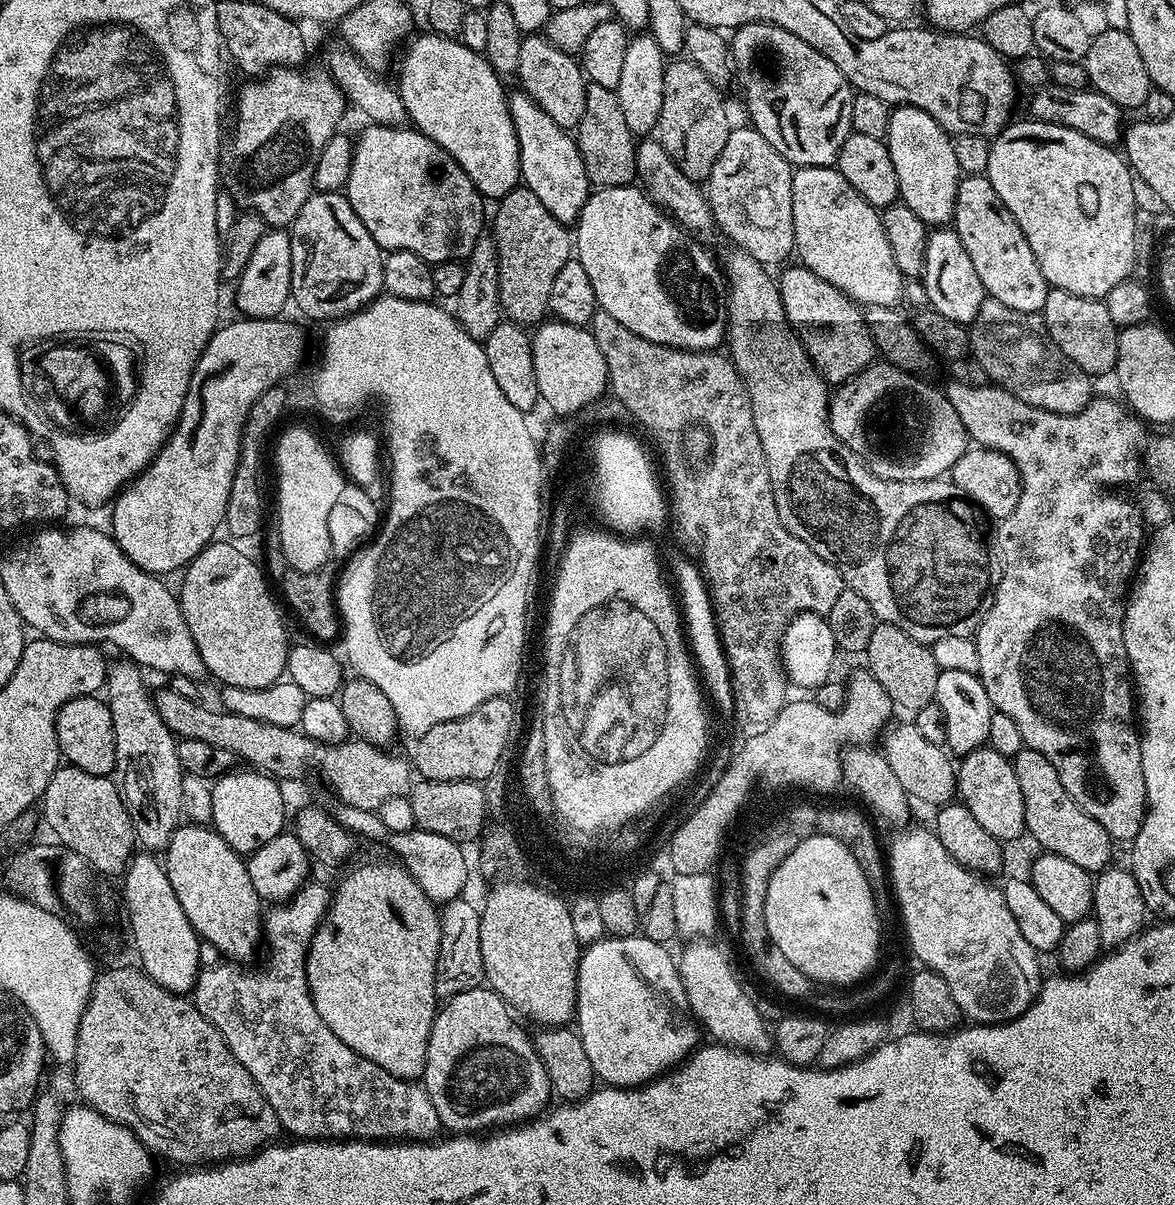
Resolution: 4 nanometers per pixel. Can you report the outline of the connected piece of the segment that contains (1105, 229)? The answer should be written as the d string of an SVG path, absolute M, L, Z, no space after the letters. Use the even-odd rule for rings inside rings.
M1031 118L1018 120L1009 123L1008 127L1001 130L999 136L991 141L992 149L986 173L987 178L994 186L998 198L1002 198L1006 210L1010 210L1013 220L1018 222L1022 234L1026 234L1026 242L1030 242L1030 250L1034 250L1034 258L1038 258L1038 266L1049 286L1058 290L1070 290L1070 294L1078 294L1091 300L1099 300L1107 292L1114 290L1114 286L1118 286L1118 282L1129 279L1134 272L1134 254L1136 253L1134 250L1134 230L1136 229L1136 213L1138 211L1136 188L1132 185L1134 173L1128 167L1125 157L1115 147L1094 142L1090 138L1086 138L1086 134L1078 134L1078 130L1070 130L1066 126L1054 126Z

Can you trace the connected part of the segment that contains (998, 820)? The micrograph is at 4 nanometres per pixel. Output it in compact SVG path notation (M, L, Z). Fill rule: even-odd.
M987 746L974 750L959 761L956 769L956 790L959 803L964 804L966 810L970 810L970 814L974 814L974 818L980 823L982 830L986 830L986 834L990 834L1001 842L1016 840L1020 835L1022 837L1025 835L1026 802L1022 802L1022 790L1018 786L1018 774L1014 774L1014 766L1009 757L998 754L998 750Z

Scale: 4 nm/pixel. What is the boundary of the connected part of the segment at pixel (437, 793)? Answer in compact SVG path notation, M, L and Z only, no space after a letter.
M417 779L407 798L410 802L410 810L414 810L417 828L442 834L442 838L450 838L457 842L475 841L481 835L490 816L488 815L490 803L484 793L484 785L475 780L434 782Z

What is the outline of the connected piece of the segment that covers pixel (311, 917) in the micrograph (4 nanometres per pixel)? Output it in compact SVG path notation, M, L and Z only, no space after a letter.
M315 878L309 879L305 884L299 888L296 893L292 896L292 899L287 902L280 902L277 903L275 906L269 907L272 908L263 913L262 916L262 940L263 943L266 945L268 944L268 952L269 956L265 958L264 964L260 964L257 968L248 968L252 966L245 966L243 963L240 962L220 962L224 964L212 964L209 966L201 967L200 972L196 975L196 986L192 989L190 993L190 999L193 1004L195 1004L196 1009L198 1009L206 1019L211 1022L216 1028L220 1030L222 1034L222 1038L226 1042L226 1046L230 1046L230 1050L234 1054L234 1058L238 1058L238 1062L242 1062L242 1066L246 1066L246 1070L252 1077L254 1078L254 1082L258 1085L258 1087L262 1090L262 1094L265 1096L266 1099L270 1102L270 1106L274 1110L274 1114L278 1114L278 1118L280 1119L280 1126L281 1129L285 1133L293 1132L293 1137L299 1138L301 1140L314 1140L317 1138L359 1138L361 1140L375 1140L377 1142L428 1142L433 1139L437 1135L436 1131L441 1131L442 1125L440 1119L438 1118L438 1110L434 1110L434 1102L430 1102L430 1098L428 1097L428 1091L421 1086L419 1083L410 1081L410 1080L403 1080L402 1078L396 1078L394 1074L390 1074L386 1070L382 1070L382 1066L374 1066L374 1062L370 1062L366 1059L365 1056L358 1055L357 1052L354 1050L350 1050L350 1046L346 1046L343 1044L339 1038L330 1030L330 1026L326 1026L326 1022L322 1022L322 1018L318 1018L318 1010L314 1010L314 1002L312 1001L312 995L310 994L310 990L308 989L308 979L306 978L306 970L304 969L304 963L306 962L306 958L308 957L308 947L310 946L310 942L314 934L316 933L317 926L323 922L324 915L328 913L328 901L330 899L330 888L327 888L324 884L319 884Z

